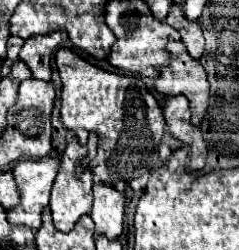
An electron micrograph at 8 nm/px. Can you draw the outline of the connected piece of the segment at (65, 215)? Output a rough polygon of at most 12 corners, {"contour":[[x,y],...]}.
{"contour":[[97,136],[87,146],[69,142],[51,192],[53,224],[69,232],[91,212],[93,176],[75,178],[79,158],[95,156]]}

